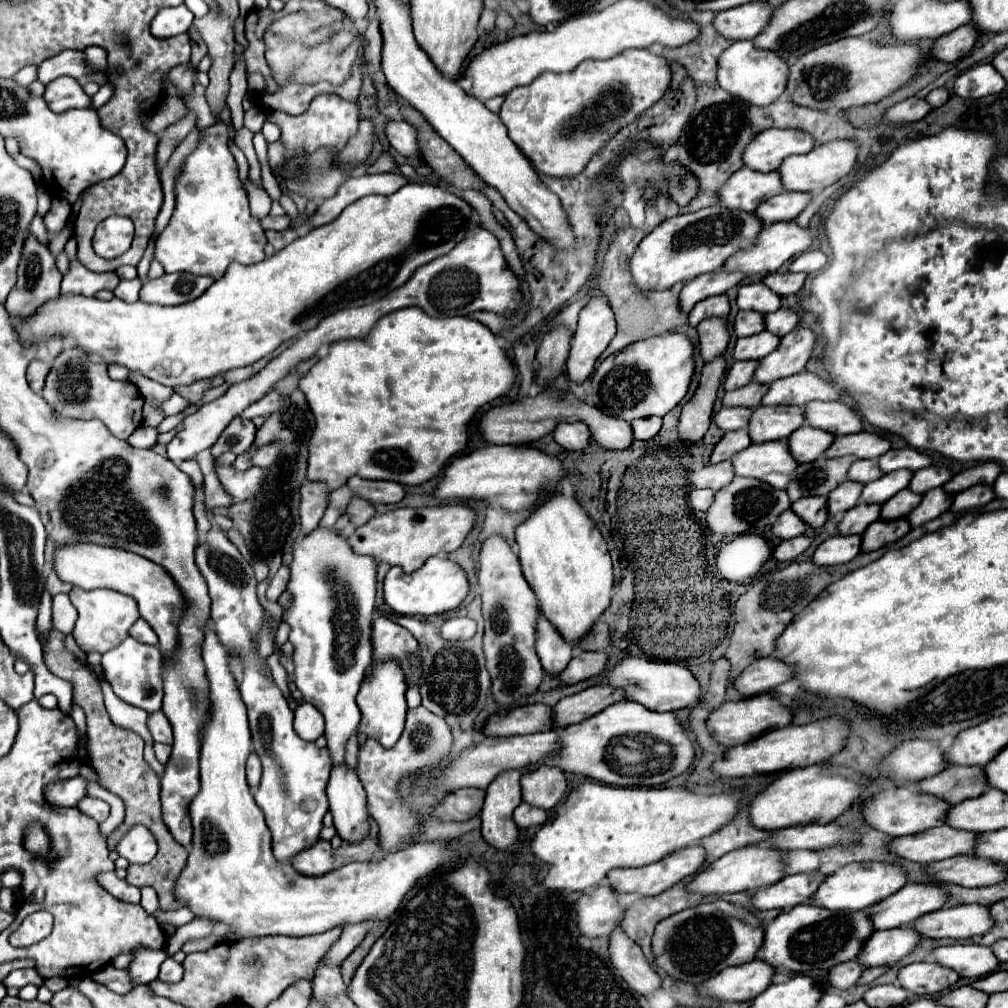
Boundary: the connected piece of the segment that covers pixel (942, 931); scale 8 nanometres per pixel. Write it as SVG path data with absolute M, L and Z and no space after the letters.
M962 904L954 908L940 908L936 912L924 914L918 918L912 928L922 938L972 938L982 936L990 930L994 922L990 922L990 912L986 906Z

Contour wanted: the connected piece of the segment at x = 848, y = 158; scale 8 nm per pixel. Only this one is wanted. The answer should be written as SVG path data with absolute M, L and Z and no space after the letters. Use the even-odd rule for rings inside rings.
M834 140L834 142L828 142L828 144L816 146L808 154L790 156L778 168L782 186L784 186L784 190L790 190L790 192L818 194L820 190L838 182L840 178L844 178L852 170L852 166L856 162L856 154L858 154L858 142L854 142L854 140Z

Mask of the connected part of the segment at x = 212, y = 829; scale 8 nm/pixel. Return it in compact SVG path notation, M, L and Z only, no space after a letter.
M212 628L206 630L202 658L206 664L210 680L210 722L204 728L202 750L200 750L200 792L190 804L192 818L192 846L186 860L186 868L180 872L174 888L174 896L186 902L198 918L208 918L222 922L230 928L230 934L238 940L254 936L308 936L332 930L336 926L358 924L364 920L386 920L402 904L404 896L416 886L422 878L430 877L438 870L448 870L457 864L460 854L450 848L448 840L426 840L414 842L408 848L388 854L382 860L372 862L350 862L336 870L330 870L322 876L304 876L292 868L290 862L278 862L272 854L270 830L264 822L264 814L250 794L244 764L250 754L250 730L246 718L246 706L240 698L234 676L228 670L228 654L218 642L218 636Z

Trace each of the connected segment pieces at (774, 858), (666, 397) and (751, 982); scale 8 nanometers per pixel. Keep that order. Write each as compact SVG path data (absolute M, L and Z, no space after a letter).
M746 846L734 850L710 866L702 868L688 884L686 890L698 896L714 896L714 894L732 894L732 892L746 892L756 890L762 886L770 886L782 878L782 852L780 850L766 850L766 846Z
M662 334L654 338L646 338L642 342L634 342L626 346L626 350L608 356L592 376L592 404L608 416L632 422L636 418L648 416L666 416L688 392L690 380L694 374L694 346L682 334Z
M760 958L746 966L734 966L718 972L698 986L698 994L724 1002L750 1002L772 984L774 968Z

